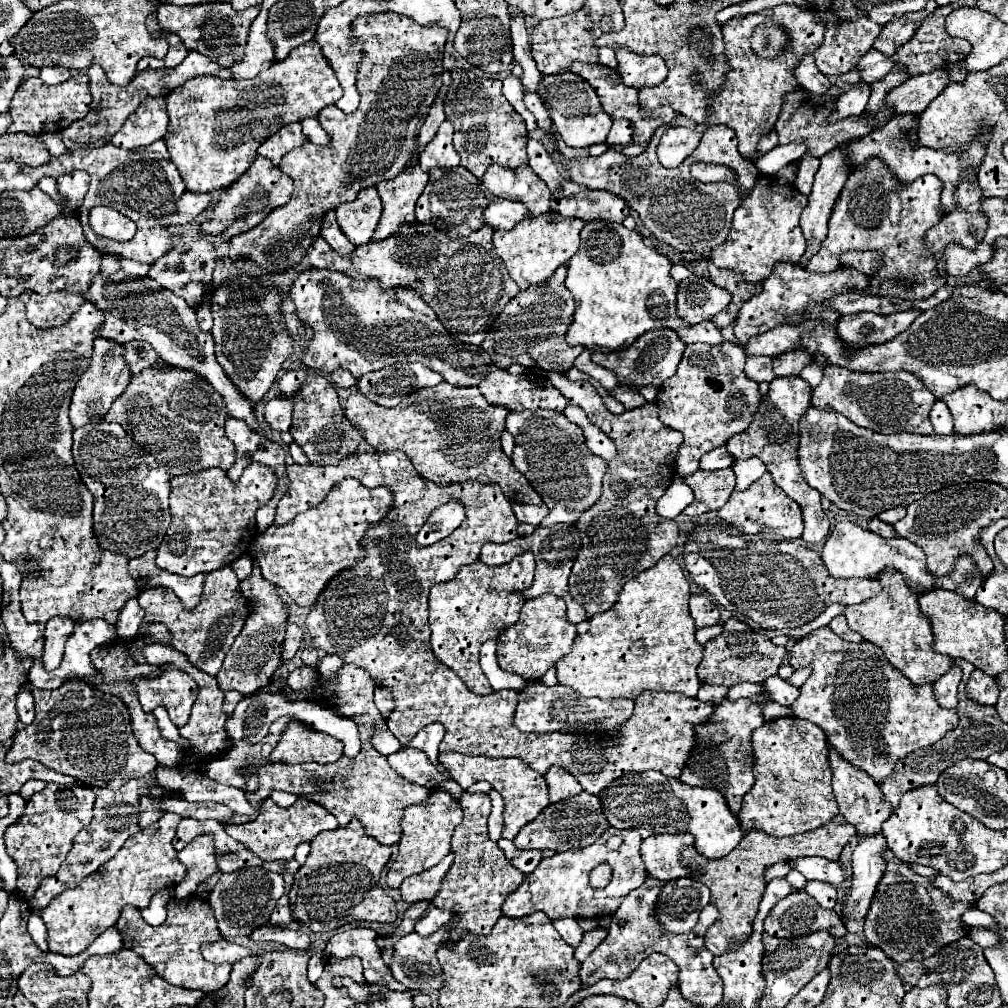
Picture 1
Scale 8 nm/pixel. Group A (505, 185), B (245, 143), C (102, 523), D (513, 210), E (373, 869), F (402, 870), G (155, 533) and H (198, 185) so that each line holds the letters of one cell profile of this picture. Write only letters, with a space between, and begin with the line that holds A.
A
B H
C G
D
E
F

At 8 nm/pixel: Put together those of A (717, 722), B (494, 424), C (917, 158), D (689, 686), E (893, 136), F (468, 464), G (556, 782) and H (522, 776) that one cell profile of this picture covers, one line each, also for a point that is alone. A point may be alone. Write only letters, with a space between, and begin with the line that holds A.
A
B F
C E
D
G
H

